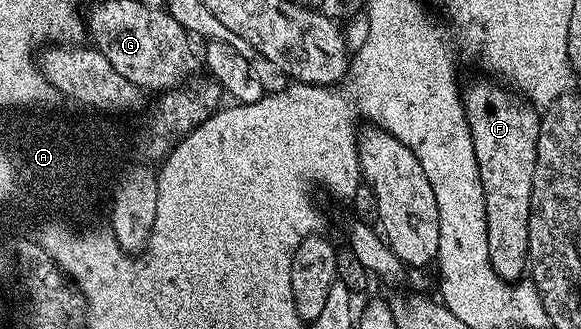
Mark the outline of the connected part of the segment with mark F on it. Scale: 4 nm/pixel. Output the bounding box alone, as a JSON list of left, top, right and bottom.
[462,80,540,282]

